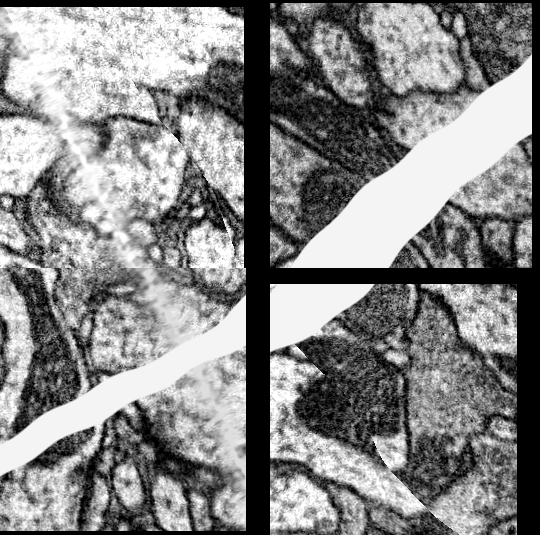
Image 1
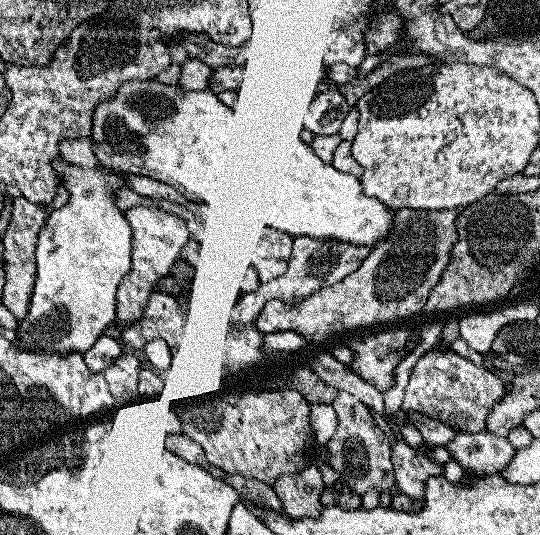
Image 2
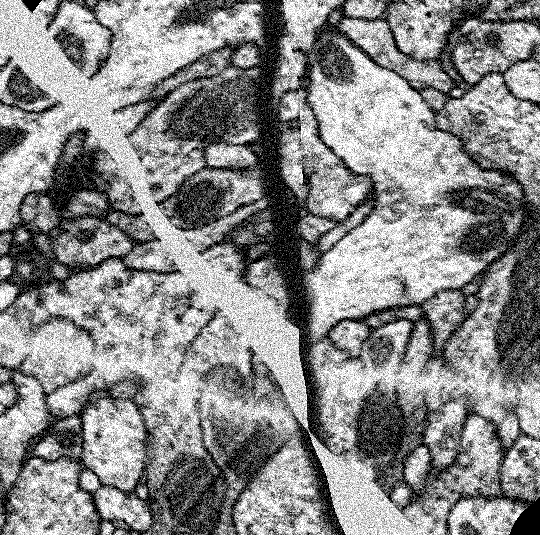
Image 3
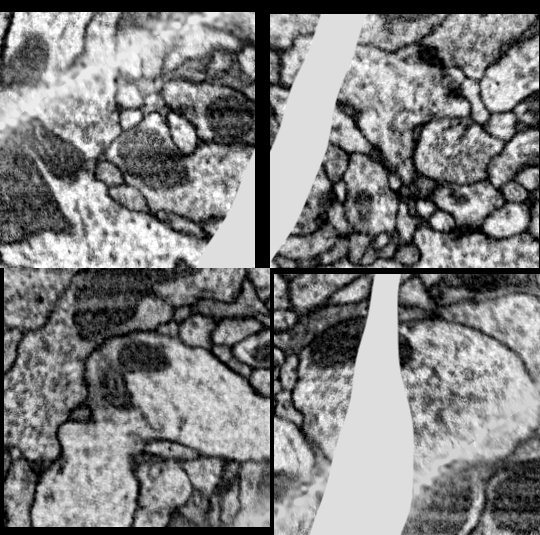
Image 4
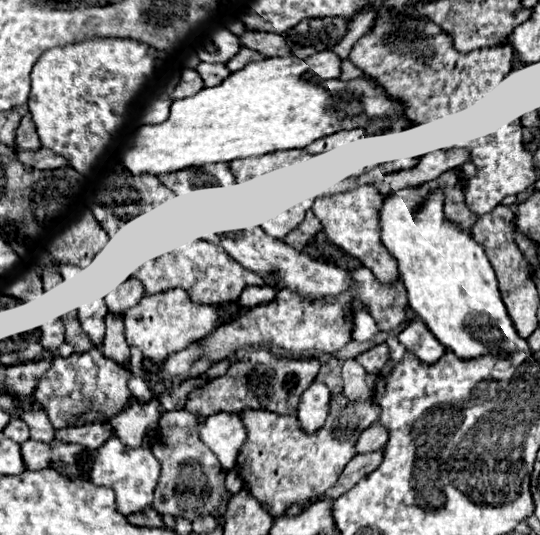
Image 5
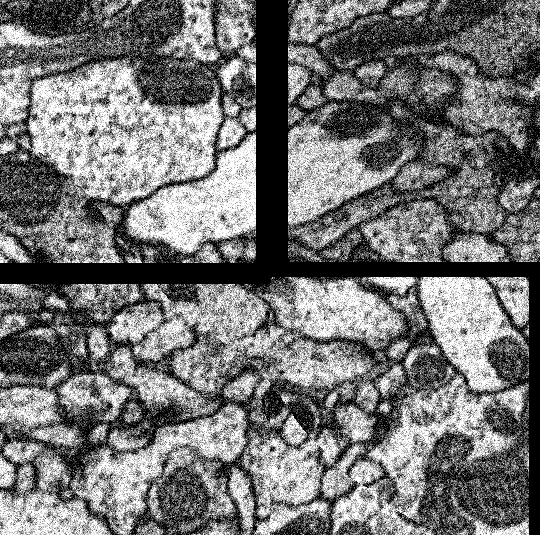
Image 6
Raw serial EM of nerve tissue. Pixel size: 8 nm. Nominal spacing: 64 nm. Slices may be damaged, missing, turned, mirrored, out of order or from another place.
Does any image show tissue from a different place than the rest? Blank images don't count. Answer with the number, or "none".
1

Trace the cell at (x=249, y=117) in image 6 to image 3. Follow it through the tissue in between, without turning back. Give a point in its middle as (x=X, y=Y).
(x=349, y=335)

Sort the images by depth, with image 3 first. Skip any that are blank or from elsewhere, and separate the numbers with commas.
3, 4, 2, 5, 6

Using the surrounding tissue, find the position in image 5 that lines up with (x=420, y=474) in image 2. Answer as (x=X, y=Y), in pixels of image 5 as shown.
(x=125, y=483)

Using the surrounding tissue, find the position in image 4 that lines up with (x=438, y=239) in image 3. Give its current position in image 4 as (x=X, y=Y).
(x=156, y=381)

